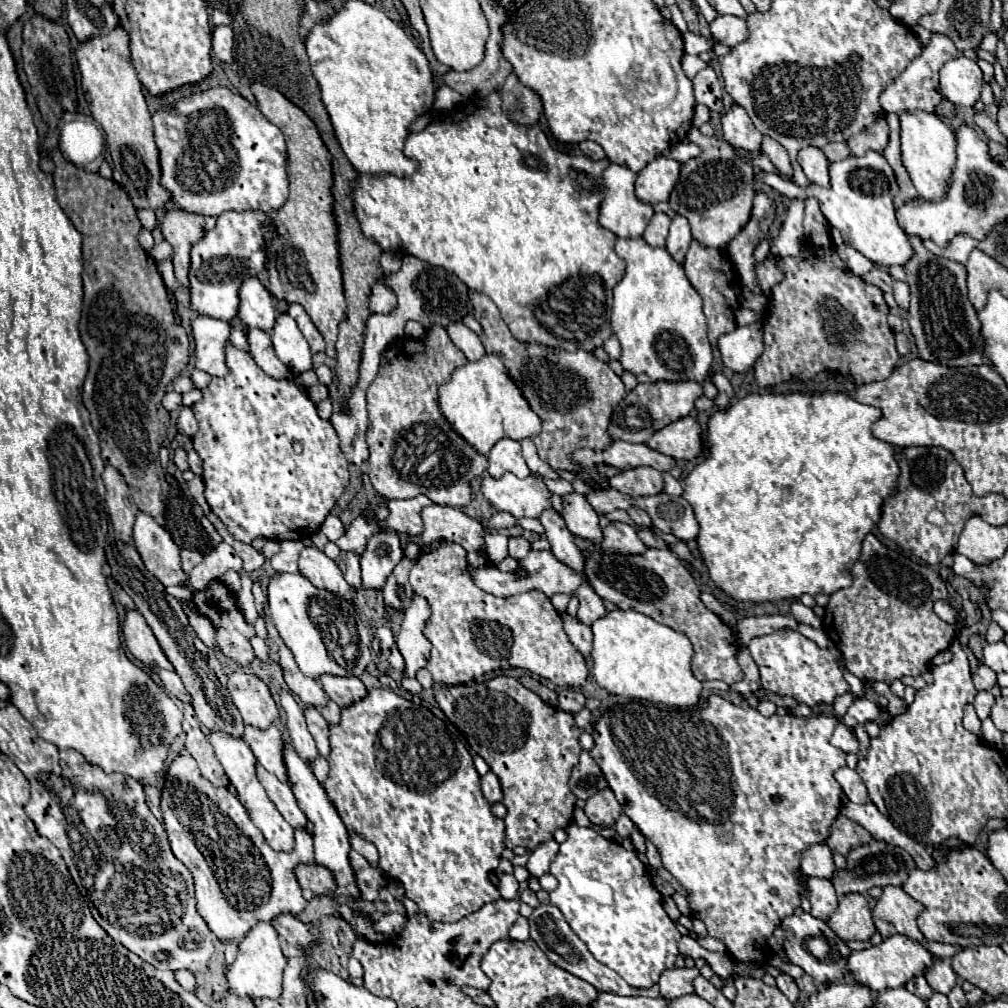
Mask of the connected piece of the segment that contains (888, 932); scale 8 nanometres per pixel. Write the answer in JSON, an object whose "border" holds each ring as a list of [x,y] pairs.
{"border":[[[885,886],[879,902],[873,908],[871,918],[877,932],[883,938],[889,938],[893,934],[903,934],[919,944],[925,944],[925,938],[915,922],[921,910],[923,906],[917,900],[913,900],[903,888]]]}

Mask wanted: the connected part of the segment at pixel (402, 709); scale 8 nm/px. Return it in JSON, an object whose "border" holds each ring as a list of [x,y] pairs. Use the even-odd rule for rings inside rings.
{"border":[[[379,688],[379,690],[373,690],[373,694],[367,694],[365,698],[341,708],[341,722],[339,724],[331,724],[329,726],[329,742],[331,742],[331,754],[329,754],[329,776],[327,780],[323,782],[323,788],[329,796],[329,800],[335,804],[341,820],[345,822],[347,826],[347,832],[349,834],[359,834],[361,838],[365,838],[367,842],[375,844],[375,848],[379,850],[379,868],[393,880],[401,882],[401,886],[405,888],[405,896],[411,898],[419,908],[421,912],[435,920],[435,922],[457,922],[459,918],[465,918],[467,914],[473,914],[475,910],[483,908],[487,902],[495,902],[499,900],[499,890],[491,884],[489,880],[489,874],[499,866],[499,860],[501,860],[501,852],[505,850],[505,844],[503,844],[503,830],[505,830],[505,824],[501,818],[495,818],[491,814],[491,804],[483,798],[481,794],[481,786],[479,786],[479,774],[473,766],[473,758],[469,754],[469,750],[465,748],[465,744],[457,744],[447,736],[447,730],[445,730],[445,724],[443,720],[435,718],[435,714],[423,706],[415,706],[413,702],[397,696],[395,692],[391,690],[385,690],[385,688]],[[389,718],[389,750],[387,750],[387,744],[381,744],[381,750],[377,750],[377,744],[379,742],[379,732],[381,728],[385,726]]]}

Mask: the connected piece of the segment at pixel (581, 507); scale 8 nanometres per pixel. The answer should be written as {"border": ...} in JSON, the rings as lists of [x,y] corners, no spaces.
{"border":[[[565,494],[561,496],[563,502],[563,520],[567,524],[567,528],[575,534],[581,536],[585,540],[591,542],[601,542],[601,528],[599,528],[599,516],[597,512],[591,508],[591,504],[585,500],[585,496],[581,494]]]}

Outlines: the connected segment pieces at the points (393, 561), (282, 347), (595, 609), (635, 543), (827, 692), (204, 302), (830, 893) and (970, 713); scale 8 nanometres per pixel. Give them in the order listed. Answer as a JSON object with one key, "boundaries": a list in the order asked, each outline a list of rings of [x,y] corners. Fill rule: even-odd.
{"boundaries":[[[[381,530],[371,536],[367,550],[361,554],[361,576],[365,588],[383,588],[387,576],[403,560],[403,548],[397,532]]],[[[279,312],[275,326],[271,330],[271,340],[277,352],[277,358],[295,374],[301,374],[311,368],[311,352],[307,340],[297,328],[297,322],[287,314]]],[[[581,584],[581,586],[577,588],[575,596],[577,596],[579,602],[581,602],[579,612],[577,612],[577,618],[579,618],[583,624],[593,624],[593,620],[605,616],[603,600],[599,598],[599,594],[595,594],[595,590],[593,590],[589,584]]],[[[611,522],[603,530],[601,548],[605,552],[621,552],[621,554],[641,554],[643,550],[647,550],[647,546],[639,540],[635,528],[623,522]]],[[[787,628],[761,638],[753,638],[747,650],[759,664],[761,684],[769,692],[791,696],[797,702],[803,702],[811,708],[815,708],[817,704],[833,704],[837,696],[849,692],[849,684],[845,682],[843,672],[835,662],[841,656],[841,652],[835,646],[823,650],[803,634]]],[[[223,212],[213,230],[209,230],[191,248],[189,268],[189,308],[197,314],[231,322],[239,308],[239,286],[243,278],[257,276],[265,268],[265,238],[269,216],[263,212]]],[[[807,878],[807,888],[809,888],[809,900],[811,900],[811,916],[825,922],[835,912],[835,906],[837,906],[833,884],[821,878]]],[[[967,704],[967,706],[965,706],[963,726],[965,726],[969,732],[973,732],[979,740],[985,740],[985,738],[983,738],[983,734],[981,734],[981,720],[979,720],[979,716],[975,714],[975,708],[973,708],[971,704]]]]}

